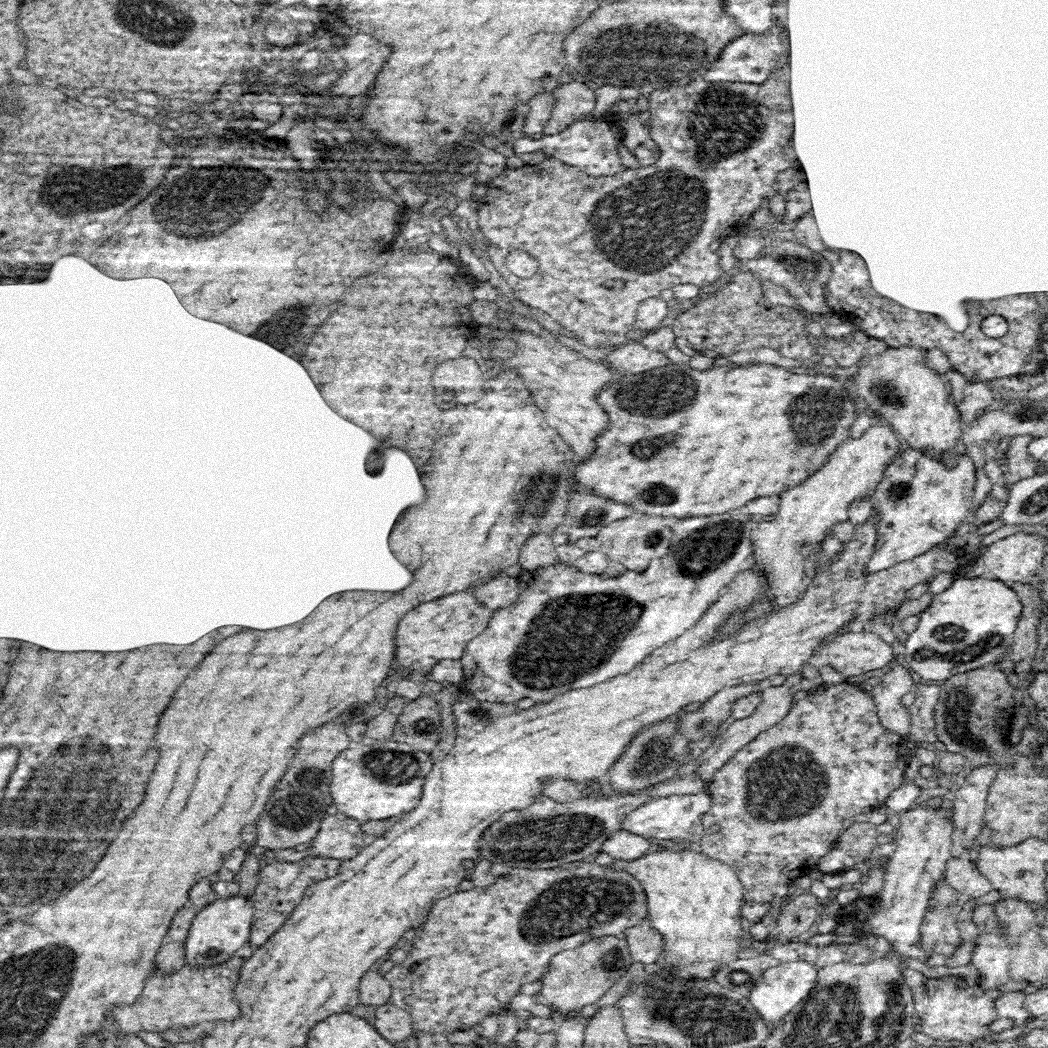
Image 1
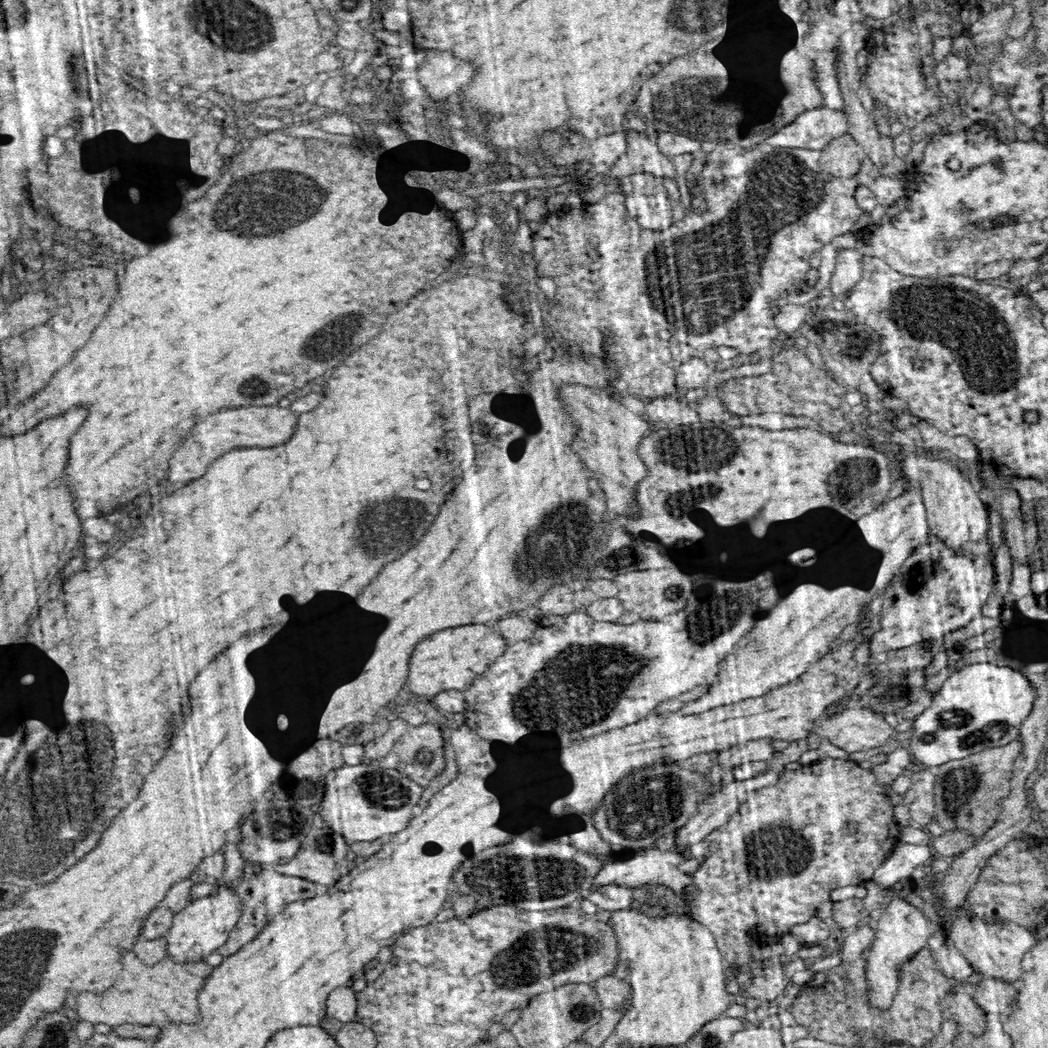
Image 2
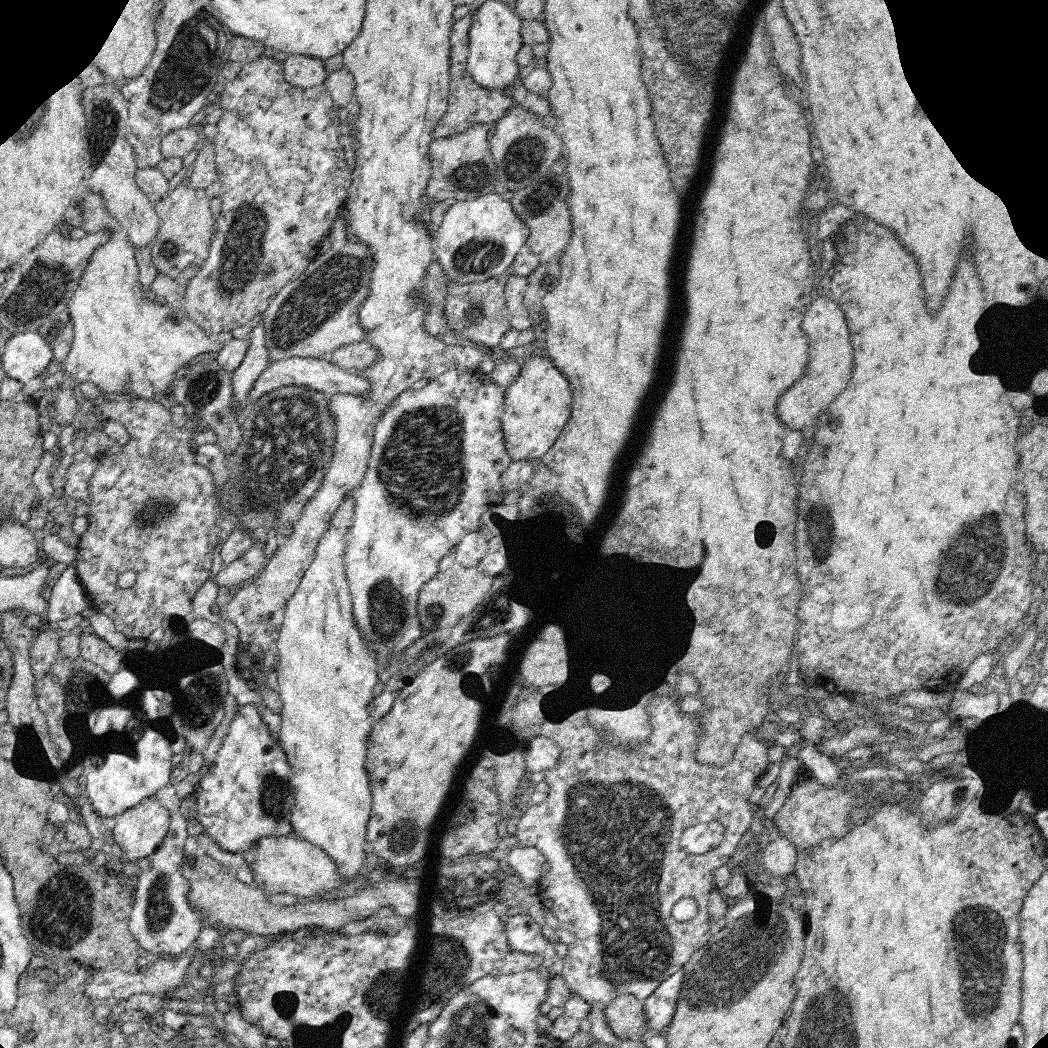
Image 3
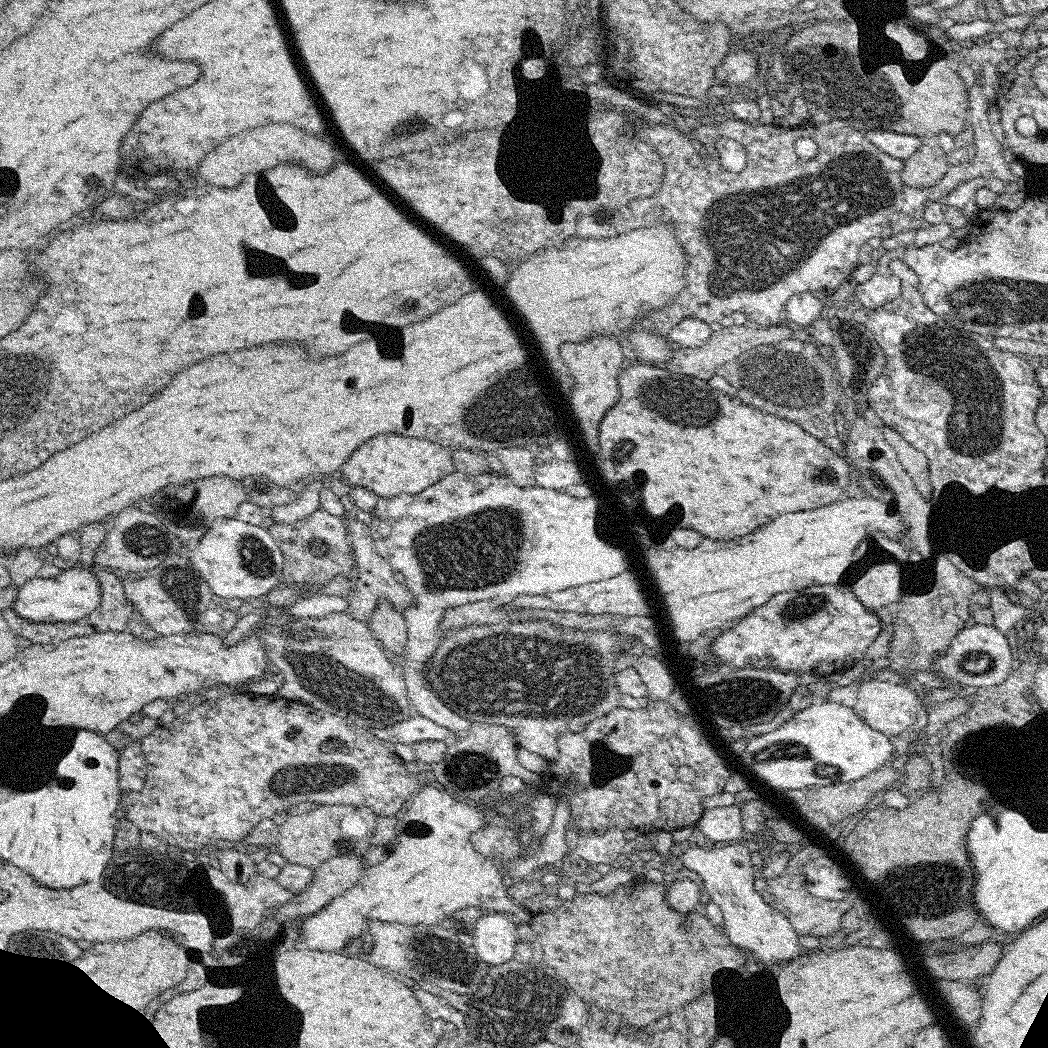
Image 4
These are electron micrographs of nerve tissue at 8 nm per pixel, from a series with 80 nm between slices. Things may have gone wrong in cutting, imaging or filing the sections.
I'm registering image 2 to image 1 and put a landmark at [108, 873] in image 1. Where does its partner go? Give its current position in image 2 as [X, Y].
[91, 866]

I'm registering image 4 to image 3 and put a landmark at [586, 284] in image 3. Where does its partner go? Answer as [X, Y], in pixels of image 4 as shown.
[254, 454]

